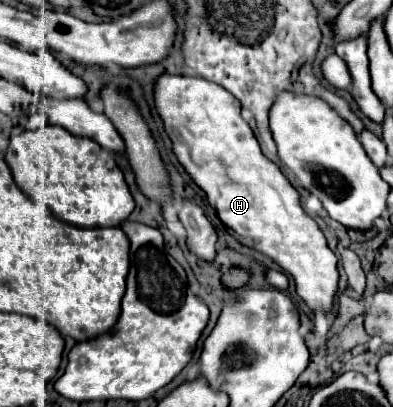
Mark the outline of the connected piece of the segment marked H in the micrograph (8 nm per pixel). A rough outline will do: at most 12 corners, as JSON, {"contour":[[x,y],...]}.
{"contour":[[162,74],[176,158],[328,312],[338,260],[228,90]]}

